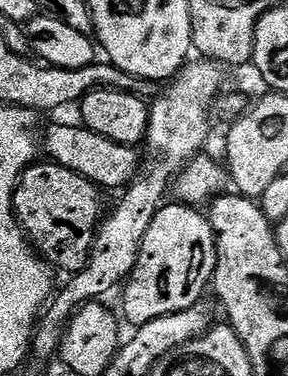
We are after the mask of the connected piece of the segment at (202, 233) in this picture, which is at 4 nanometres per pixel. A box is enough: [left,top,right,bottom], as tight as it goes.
[121,205,218,328]

